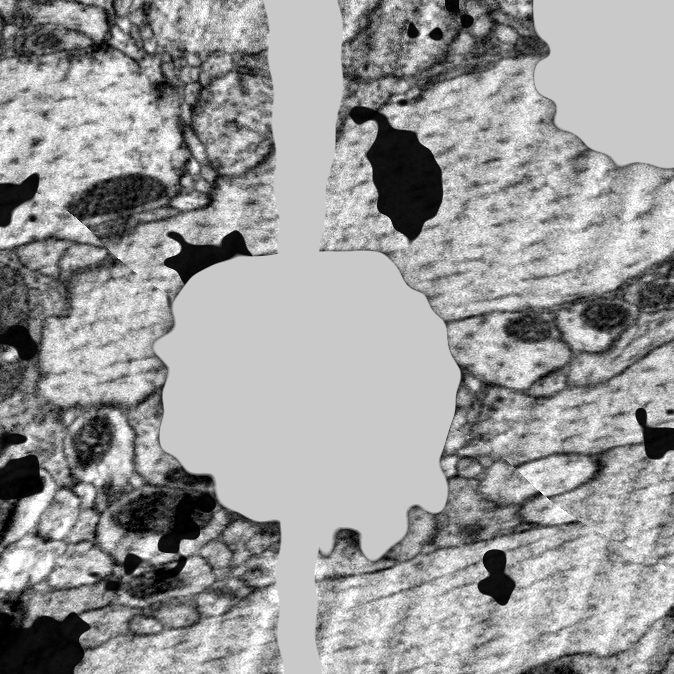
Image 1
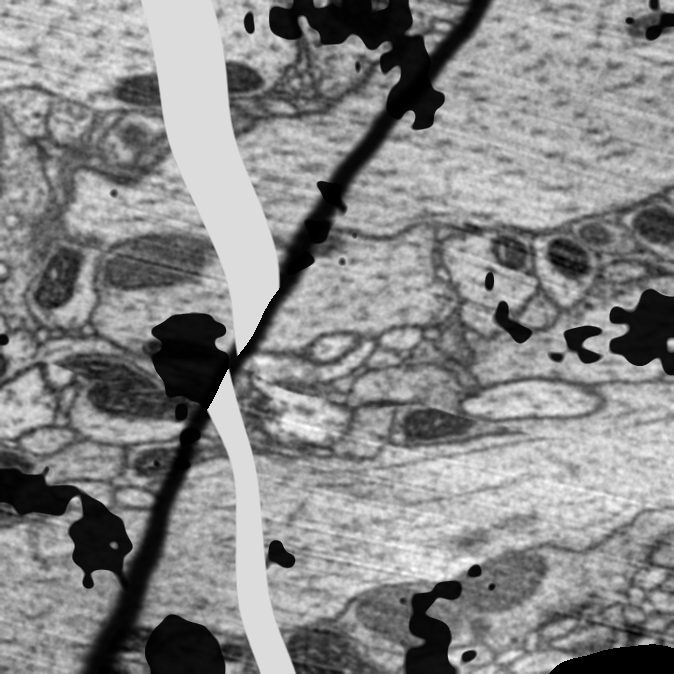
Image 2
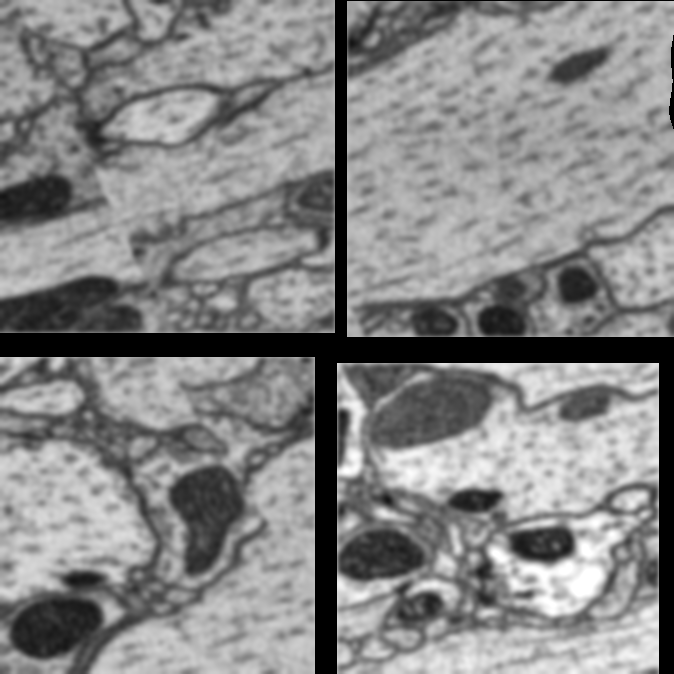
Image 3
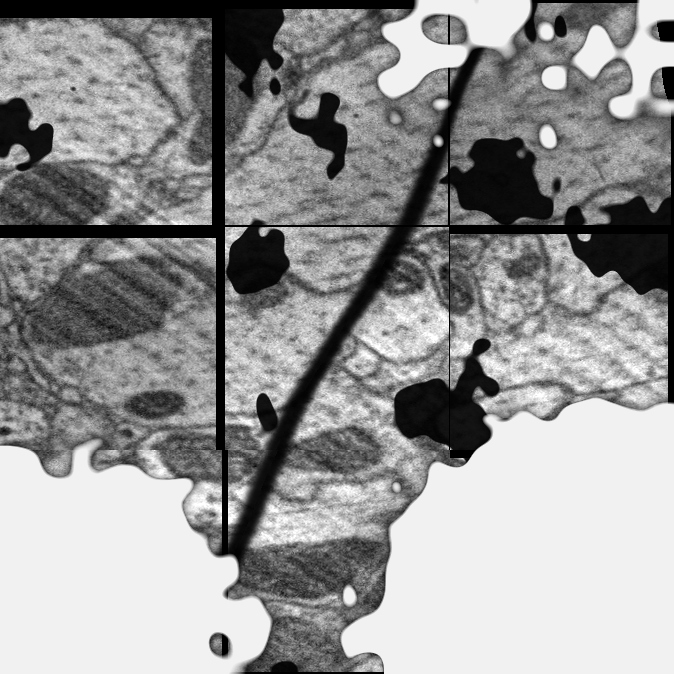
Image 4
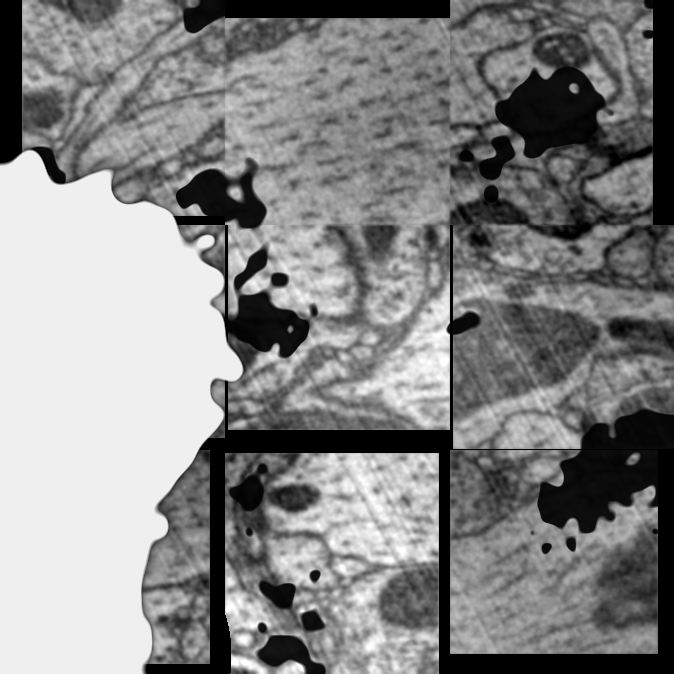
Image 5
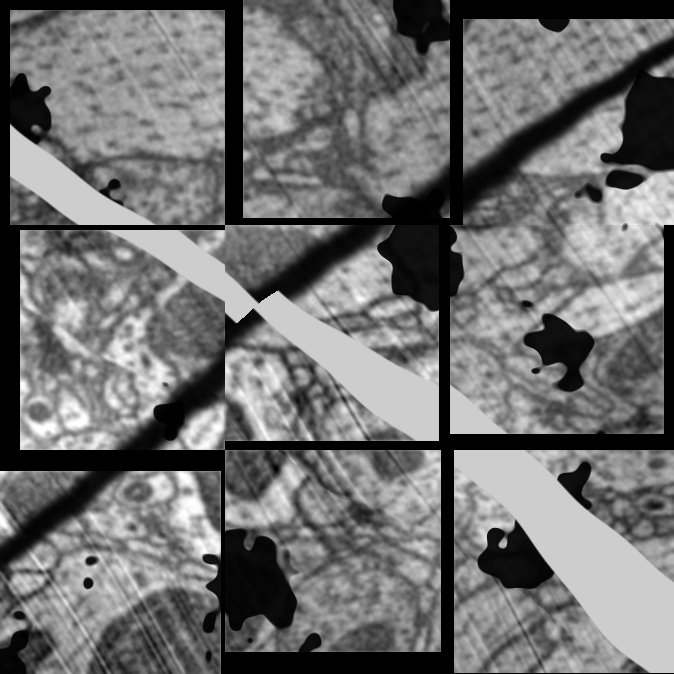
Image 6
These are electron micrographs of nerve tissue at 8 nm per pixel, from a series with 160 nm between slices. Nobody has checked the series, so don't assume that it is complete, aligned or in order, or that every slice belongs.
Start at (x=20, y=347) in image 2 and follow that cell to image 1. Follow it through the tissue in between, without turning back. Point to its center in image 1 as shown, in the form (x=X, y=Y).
(x=56, y=521)

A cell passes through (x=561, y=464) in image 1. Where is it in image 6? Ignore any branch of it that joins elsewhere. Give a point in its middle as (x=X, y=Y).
(x=604, y=308)

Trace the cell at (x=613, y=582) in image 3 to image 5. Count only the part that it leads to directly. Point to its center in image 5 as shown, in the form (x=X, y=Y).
(x=632, y=258)

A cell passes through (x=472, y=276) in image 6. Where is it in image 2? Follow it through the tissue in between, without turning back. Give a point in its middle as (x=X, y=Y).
(x=484, y=268)

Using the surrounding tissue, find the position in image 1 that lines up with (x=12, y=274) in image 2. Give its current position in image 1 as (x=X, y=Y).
(x=57, y=419)

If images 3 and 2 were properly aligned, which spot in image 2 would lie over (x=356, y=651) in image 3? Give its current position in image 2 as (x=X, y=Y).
(x=108, y=492)

